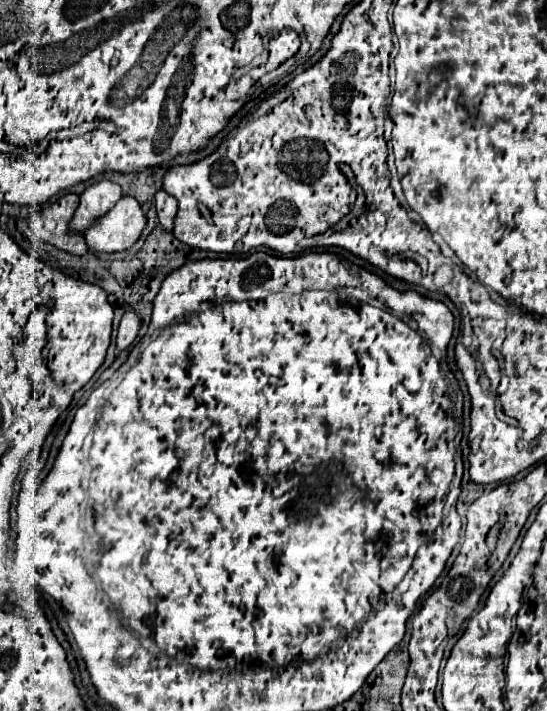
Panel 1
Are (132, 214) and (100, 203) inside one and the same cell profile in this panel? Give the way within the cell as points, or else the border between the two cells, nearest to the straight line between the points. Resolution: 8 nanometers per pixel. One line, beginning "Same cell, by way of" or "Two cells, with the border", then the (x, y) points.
Two cells, with the border (83, 234), (83, 232), (93, 222), (95, 222), (95, 220), (97, 220), (98, 217), (104, 216), (104, 213), (107, 213), (123, 197), (123, 195)

